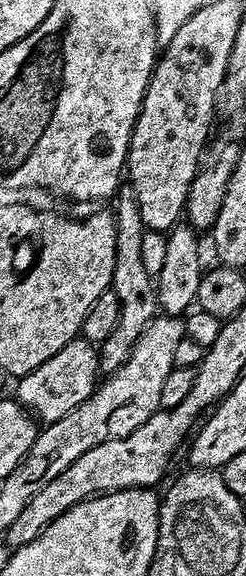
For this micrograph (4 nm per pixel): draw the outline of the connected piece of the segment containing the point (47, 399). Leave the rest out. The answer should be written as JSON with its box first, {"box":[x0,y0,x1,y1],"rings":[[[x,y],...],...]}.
{"box":[16,337,99,424],"rings":[[[79,337],[73,339],[68,345],[64,345],[60,353],[48,357],[44,365],[40,365],[32,373],[21,376],[17,380],[16,398],[19,404],[34,416],[35,420],[47,424],[60,421],[64,413],[72,413],[72,409],[76,409],[90,398],[90,394],[99,382],[98,351],[95,344],[88,343]]]}

